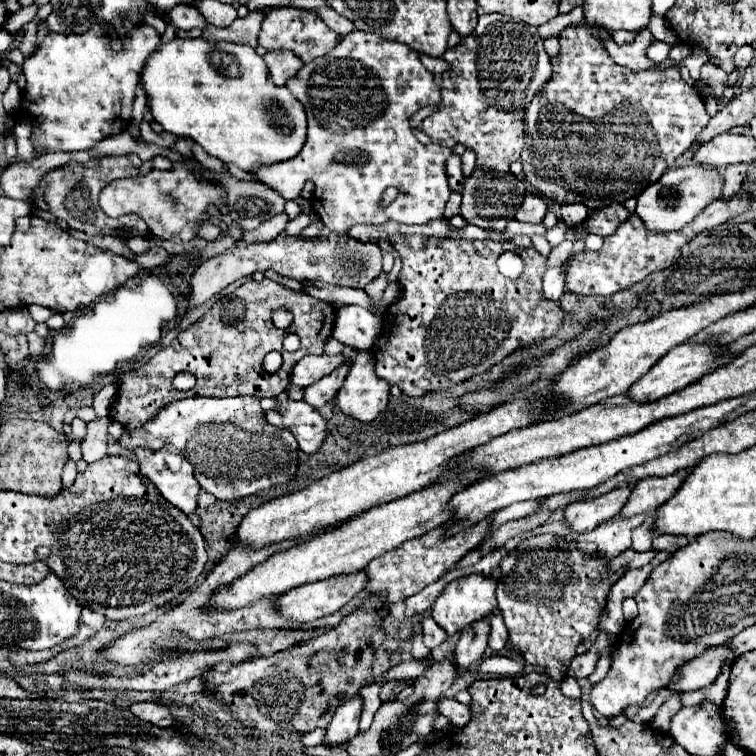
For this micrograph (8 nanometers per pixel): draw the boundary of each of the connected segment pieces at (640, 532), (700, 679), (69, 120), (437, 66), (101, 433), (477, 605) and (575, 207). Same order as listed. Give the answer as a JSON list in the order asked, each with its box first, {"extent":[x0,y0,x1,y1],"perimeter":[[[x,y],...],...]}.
[{"extent":[632,514,652,552],"perimeter":[[[648,514],[648,518],[644,520],[642,526],[638,526],[632,534],[632,548],[636,552],[644,552],[644,550],[650,550],[652,548],[652,514]]]},{"extent":[668,644,736,690],"perimeter":[[[728,644],[708,648],[702,652],[696,660],[690,660],[676,672],[672,678],[672,684],[668,688],[672,690],[700,690],[706,686],[712,686],[716,682],[716,676],[726,664],[732,664],[736,660],[736,652]]]},{"extent":[14,24,160,152],"perimeter":[[[148,24],[134,26],[128,34],[128,48],[120,52],[104,44],[100,40],[102,34],[106,34],[102,26],[90,28],[84,36],[50,34],[24,62],[26,94],[14,116],[28,114],[34,118],[34,148],[46,148],[48,152],[88,150],[98,140],[130,124],[138,76],[148,54],[156,50],[160,34]]]},{"extent":[420,56,450,74],"perimeter":[[[420,56],[422,64],[432,72],[432,74],[442,74],[450,68],[450,64],[444,58],[432,58],[432,56]]]},{"extent":[82,416,110,464],"perimeter":[[[100,416],[88,422],[88,434],[82,440],[82,458],[90,464],[100,460],[108,452],[108,424],[110,416]]]},{"extent":[432,576,498,636],"perimeter":[[[466,576],[466,578],[454,580],[436,598],[436,602],[432,606],[432,618],[436,620],[436,624],[440,628],[446,630],[448,636],[452,636],[456,632],[462,632],[466,626],[470,626],[470,622],[484,620],[486,616],[490,616],[498,608],[498,600],[496,600],[494,592],[496,592],[496,580],[492,576],[488,576],[488,578],[484,578],[484,576]]]},{"extent":[560,202,588,226],"perimeter":[[[576,202],[576,204],[564,204],[564,206],[560,206],[560,218],[566,224],[570,224],[570,226],[574,226],[578,222],[584,222],[586,216],[588,216],[588,208],[584,204]]]}]

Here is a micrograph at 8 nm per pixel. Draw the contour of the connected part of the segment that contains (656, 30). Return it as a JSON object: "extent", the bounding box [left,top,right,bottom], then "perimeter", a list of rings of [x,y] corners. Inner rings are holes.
{"extent":[646,16,676,44],"perimeter":[[[656,16],[650,18],[650,24],[648,24],[646,28],[652,32],[652,36],[654,36],[656,40],[670,40],[670,44],[676,42],[672,28],[670,28],[664,20],[660,20],[660,18],[656,18]]]}

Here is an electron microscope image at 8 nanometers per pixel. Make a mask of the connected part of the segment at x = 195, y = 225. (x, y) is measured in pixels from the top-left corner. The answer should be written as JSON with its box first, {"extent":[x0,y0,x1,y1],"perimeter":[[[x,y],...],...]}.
{"extent":[100,138,228,242],"perimeter":[[[178,138],[172,144],[172,150],[182,156],[180,162],[172,162],[174,168],[170,170],[150,170],[145,175],[134,178],[120,178],[104,186],[100,192],[100,208],[110,216],[118,218],[124,214],[138,214],[148,224],[150,232],[162,240],[172,242],[190,242],[196,238],[200,224],[208,220],[208,206],[214,204],[222,208],[226,204],[228,192],[224,186],[214,184],[212,180],[198,180],[194,168],[194,156],[192,156],[194,140],[190,138]]]}

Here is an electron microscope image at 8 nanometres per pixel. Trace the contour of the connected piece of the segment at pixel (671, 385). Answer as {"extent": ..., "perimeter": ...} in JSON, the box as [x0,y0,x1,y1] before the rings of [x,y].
{"extent":[626,344,732,402],"perimeter":[[[680,344],[676,348],[672,348],[666,356],[662,356],[640,380],[636,380],[628,390],[626,390],[626,396],[634,402],[650,402],[650,400],[660,400],[664,398],[666,394],[672,394],[672,392],[678,392],[682,390],[684,386],[700,380],[700,376],[704,376],[704,372],[710,372],[714,366],[720,366],[720,364],[726,364],[728,360],[732,360],[732,356],[722,356],[720,362],[716,362],[714,356],[720,354],[720,348],[718,350],[712,350],[708,348],[706,344],[700,344],[700,346],[692,346],[692,344]]]}

